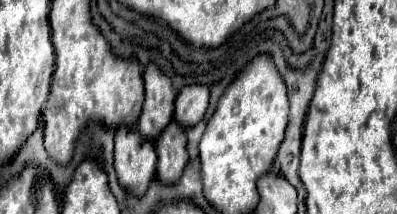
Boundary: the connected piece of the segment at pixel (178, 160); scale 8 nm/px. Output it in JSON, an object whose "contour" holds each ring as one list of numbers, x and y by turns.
{"contour":[[172,121,164,133,156,141,156,153,158,153,158,175,156,179,160,183,172,185,182,177,182,171,188,163,188,151,186,151,186,133,184,129]]}

